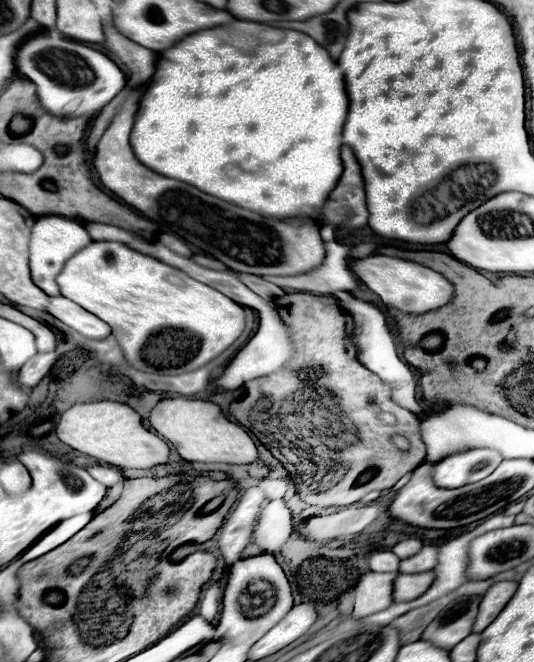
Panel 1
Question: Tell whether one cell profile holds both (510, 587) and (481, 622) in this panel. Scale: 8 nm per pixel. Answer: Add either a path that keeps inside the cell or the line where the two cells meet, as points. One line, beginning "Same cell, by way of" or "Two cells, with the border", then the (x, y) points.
Same cell, by way of (491, 597)

